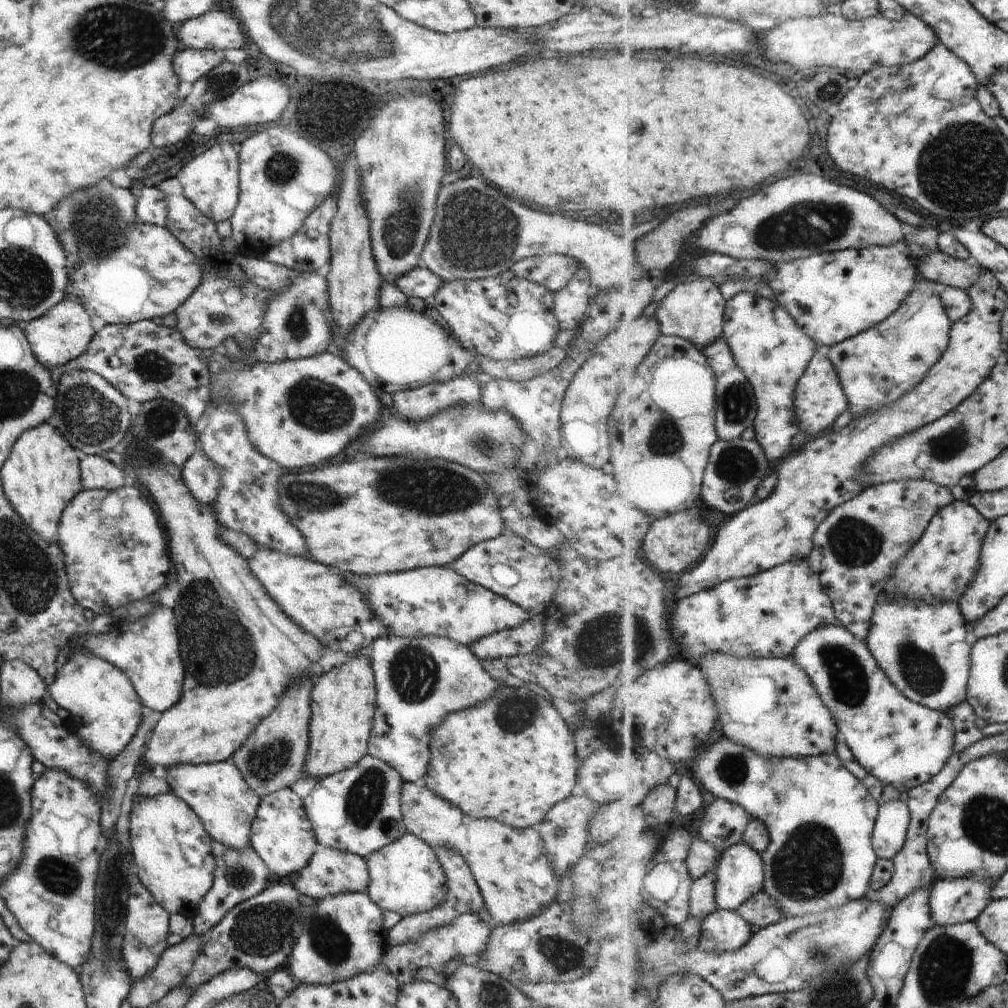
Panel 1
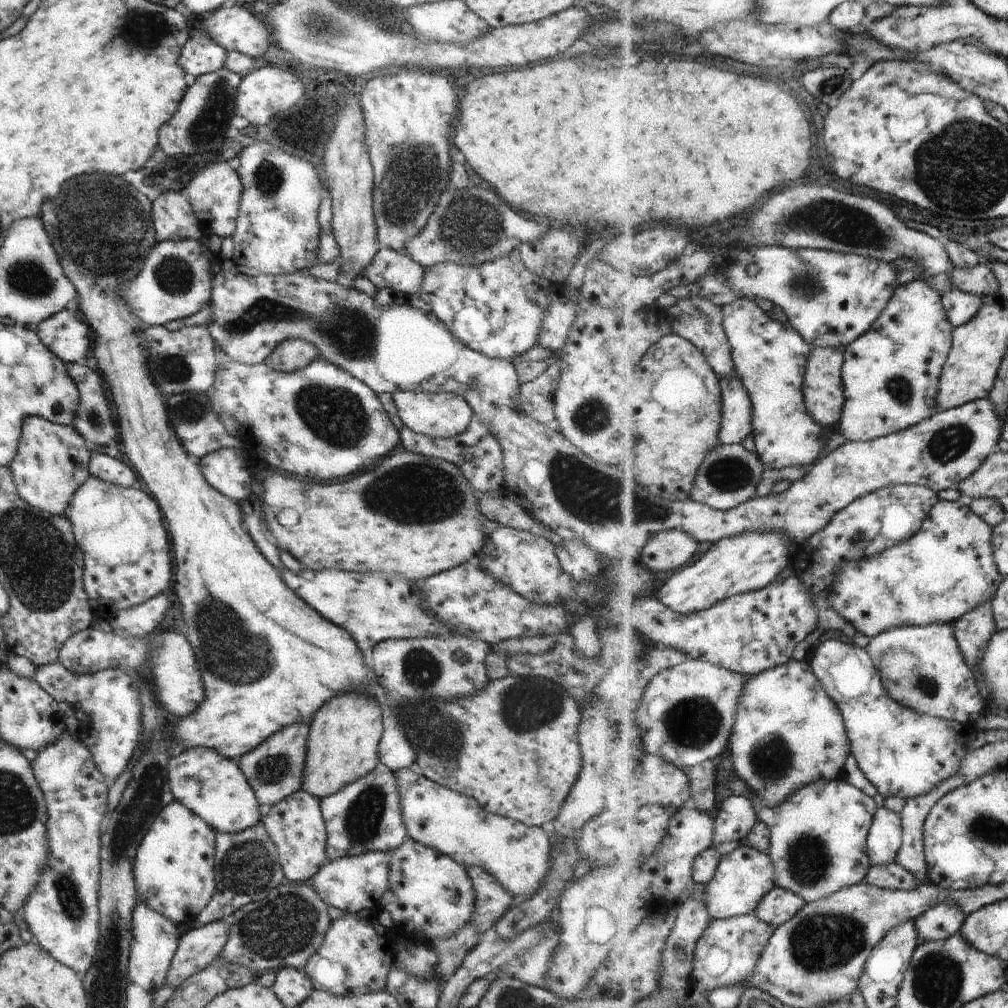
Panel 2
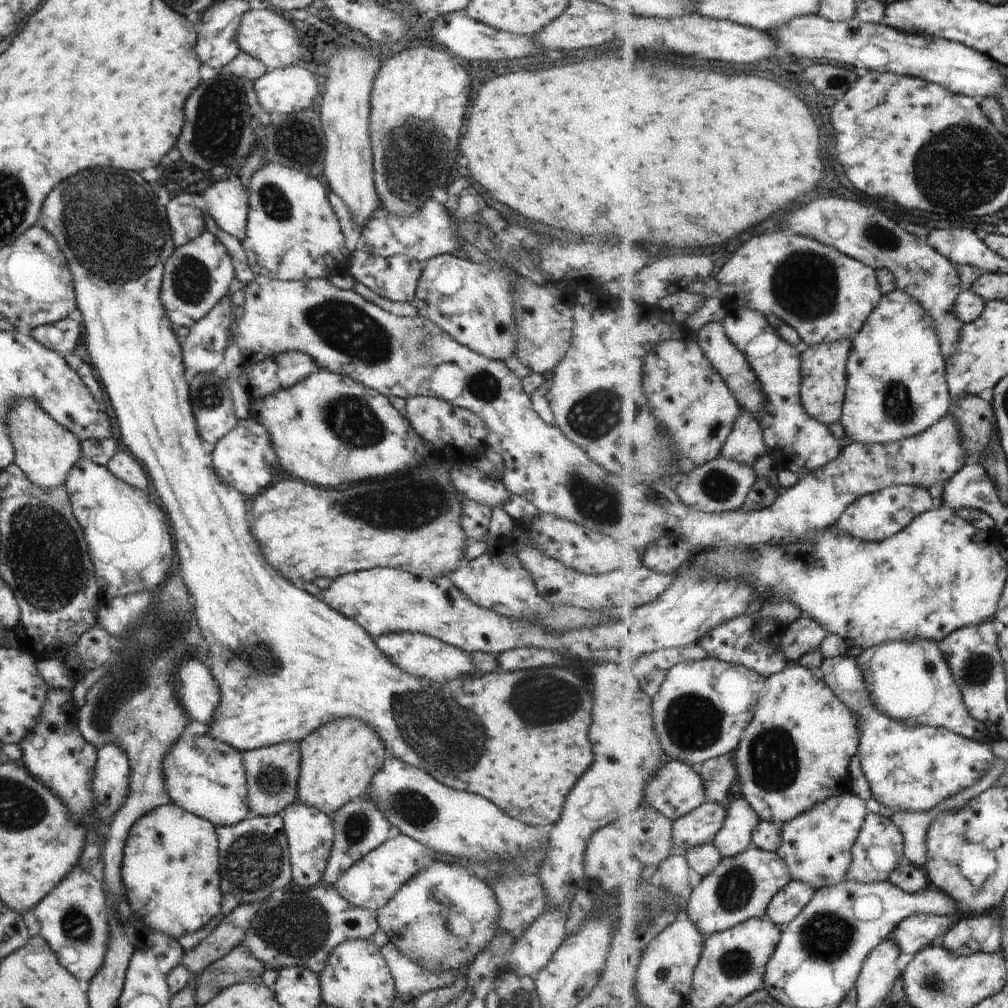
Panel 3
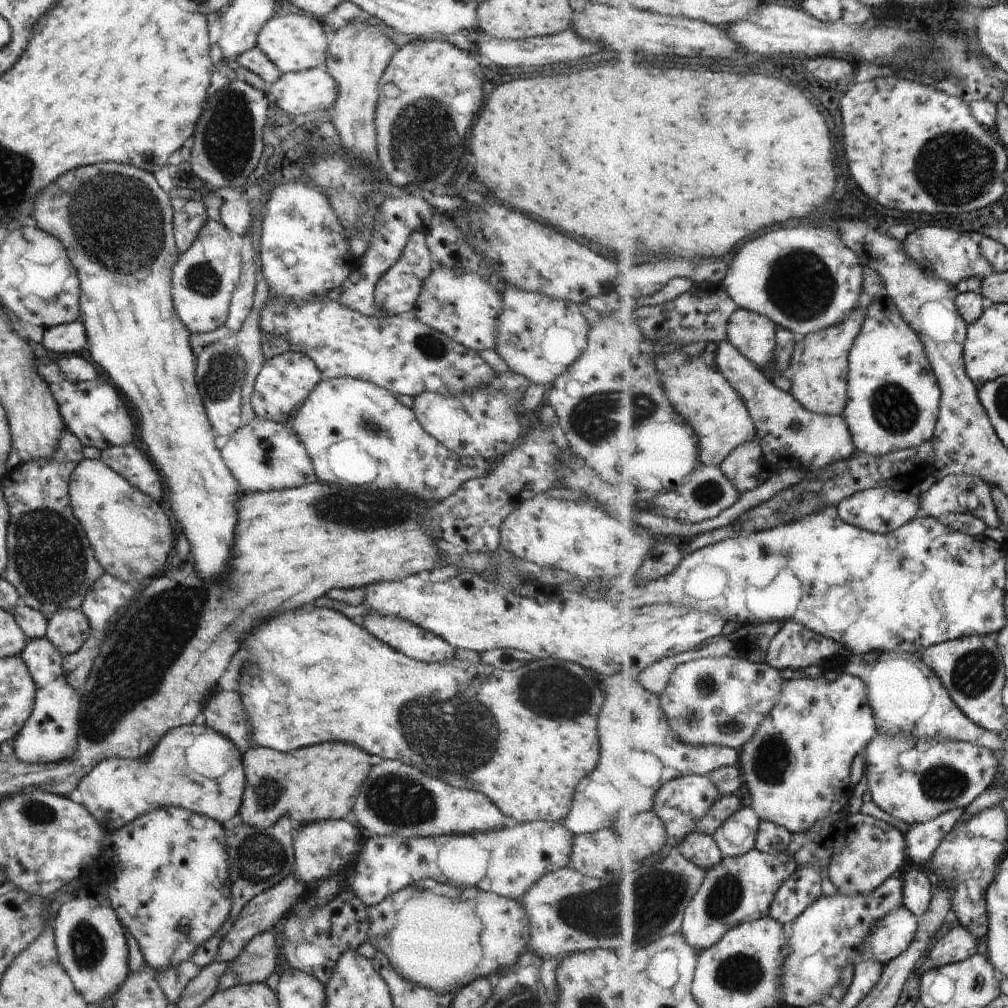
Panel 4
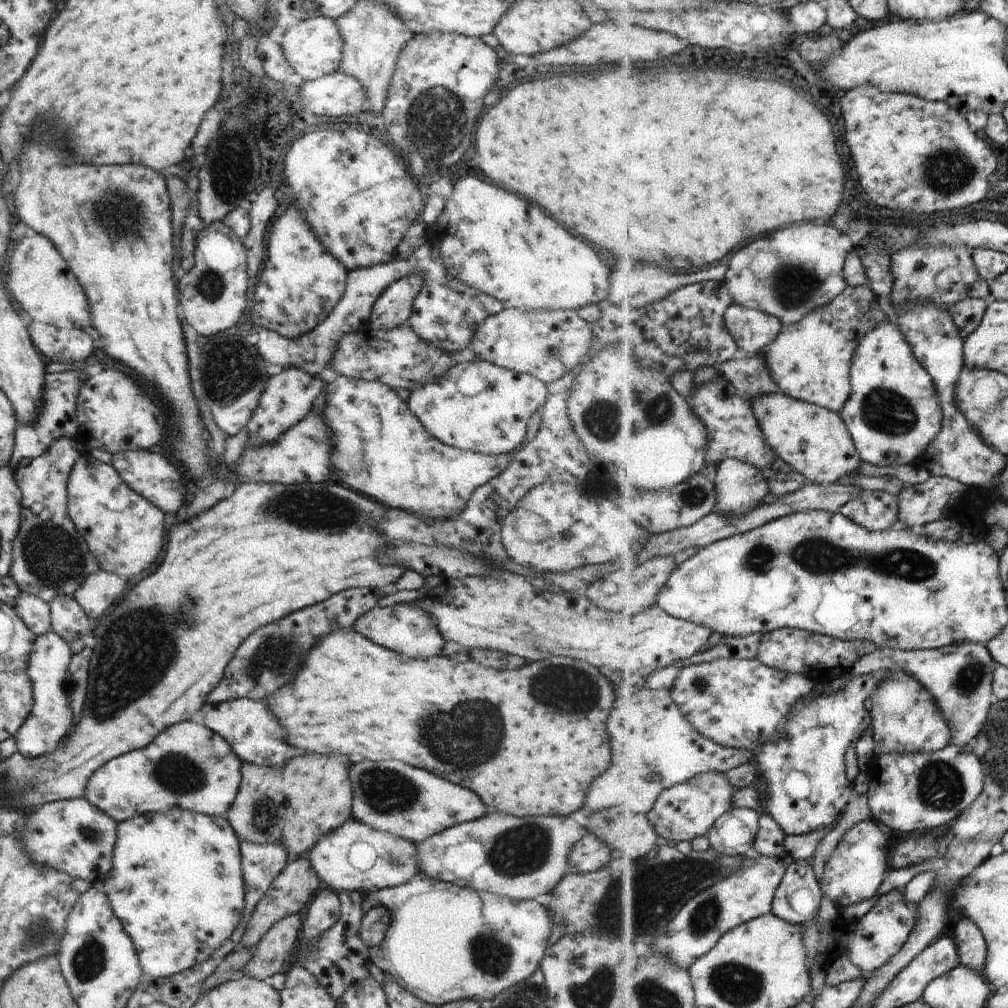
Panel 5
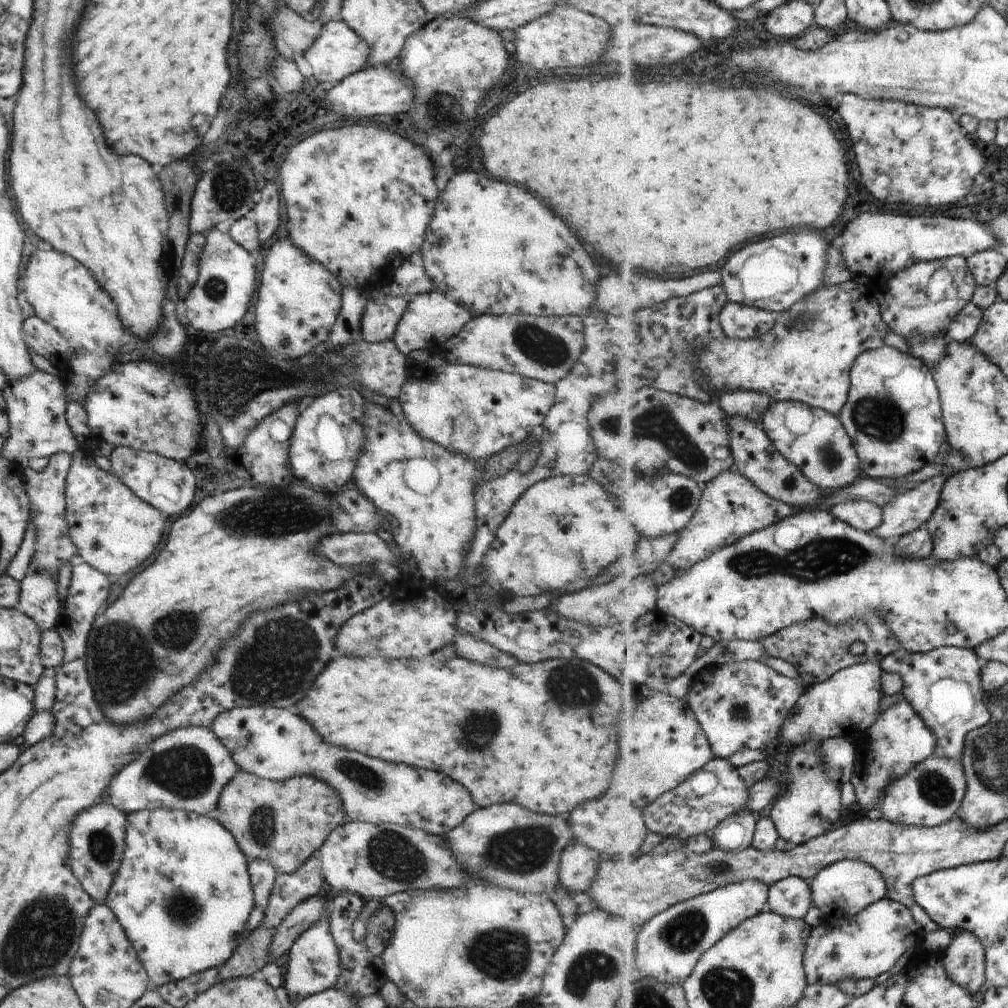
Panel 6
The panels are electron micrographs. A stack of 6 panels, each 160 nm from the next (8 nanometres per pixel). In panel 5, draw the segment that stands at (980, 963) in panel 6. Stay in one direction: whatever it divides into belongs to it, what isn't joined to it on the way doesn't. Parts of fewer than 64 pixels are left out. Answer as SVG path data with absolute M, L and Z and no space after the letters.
M962 917L955 927L954 938L959 944L961 964L985 973L989 944L980 927L968 917Z

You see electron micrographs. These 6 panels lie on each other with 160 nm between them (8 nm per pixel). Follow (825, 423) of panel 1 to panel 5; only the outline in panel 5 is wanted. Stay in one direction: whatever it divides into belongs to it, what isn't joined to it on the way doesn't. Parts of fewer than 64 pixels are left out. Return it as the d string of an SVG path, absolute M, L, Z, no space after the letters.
M870 282L859 287L848 285L838 299L811 312L801 323L784 327L779 337L762 352L766 356L773 379L780 385L781 392L793 396L799 401L808 401L834 412L841 413L853 393L851 368L855 363L855 354L859 344L871 331L888 319L880 304L880 297L874 295Z

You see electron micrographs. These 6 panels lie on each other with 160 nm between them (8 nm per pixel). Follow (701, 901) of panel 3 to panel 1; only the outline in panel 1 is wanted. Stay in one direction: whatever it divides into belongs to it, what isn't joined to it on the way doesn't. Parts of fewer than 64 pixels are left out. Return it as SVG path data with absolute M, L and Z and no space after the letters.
M746 842L734 845L722 852L717 868L717 903L720 909L738 911L747 900L765 890L767 867L763 853Z

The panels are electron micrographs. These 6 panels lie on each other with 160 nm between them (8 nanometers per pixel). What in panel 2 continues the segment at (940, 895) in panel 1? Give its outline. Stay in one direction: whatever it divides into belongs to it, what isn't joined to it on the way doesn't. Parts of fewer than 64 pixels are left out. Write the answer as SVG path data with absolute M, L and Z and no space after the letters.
M943 904L932 907L915 923L922 941L939 941L960 934L967 916L959 906Z

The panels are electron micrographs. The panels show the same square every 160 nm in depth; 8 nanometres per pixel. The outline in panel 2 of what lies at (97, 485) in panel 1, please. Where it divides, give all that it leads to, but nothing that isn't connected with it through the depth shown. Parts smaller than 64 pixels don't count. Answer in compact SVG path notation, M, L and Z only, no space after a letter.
M100 452L90 453L89 472L96 480L118 487L138 487L141 483L130 465Z

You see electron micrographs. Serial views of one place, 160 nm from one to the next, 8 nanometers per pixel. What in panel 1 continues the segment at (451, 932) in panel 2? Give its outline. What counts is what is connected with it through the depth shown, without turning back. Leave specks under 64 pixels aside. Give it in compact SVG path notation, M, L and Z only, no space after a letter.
M407 832L401 839L382 847L365 859L371 876L367 894L382 910L394 911L403 917L432 910L446 900L447 882L444 869L434 849L417 836Z

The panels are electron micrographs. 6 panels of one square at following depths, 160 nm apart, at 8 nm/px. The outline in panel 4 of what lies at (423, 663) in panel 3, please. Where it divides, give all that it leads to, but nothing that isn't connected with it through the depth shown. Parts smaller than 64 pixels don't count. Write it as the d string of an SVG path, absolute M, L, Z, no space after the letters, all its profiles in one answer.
M370 613L362 619L362 626L368 632L410 658L438 664L455 658L455 648L445 640L399 616Z

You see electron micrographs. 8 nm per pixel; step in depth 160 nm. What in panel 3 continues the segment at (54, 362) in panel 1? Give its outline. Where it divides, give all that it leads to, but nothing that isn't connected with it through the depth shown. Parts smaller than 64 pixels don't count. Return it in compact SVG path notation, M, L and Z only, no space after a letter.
M66 318L32 329L31 336L45 347L61 352L73 352L82 334L81 323Z

